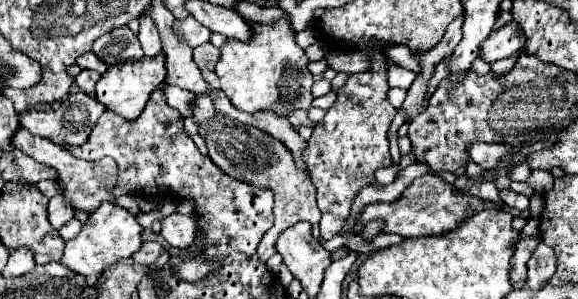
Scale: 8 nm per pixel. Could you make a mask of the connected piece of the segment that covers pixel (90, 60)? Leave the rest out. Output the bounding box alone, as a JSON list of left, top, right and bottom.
[75,53,107,73]

